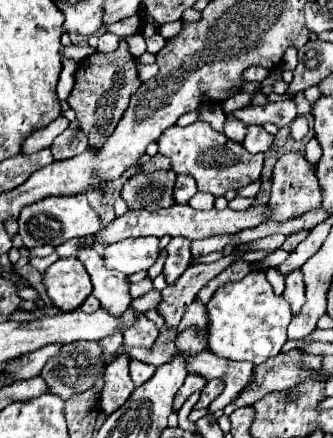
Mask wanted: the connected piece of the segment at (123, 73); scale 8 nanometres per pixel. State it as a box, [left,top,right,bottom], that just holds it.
[68,40,138,148]

